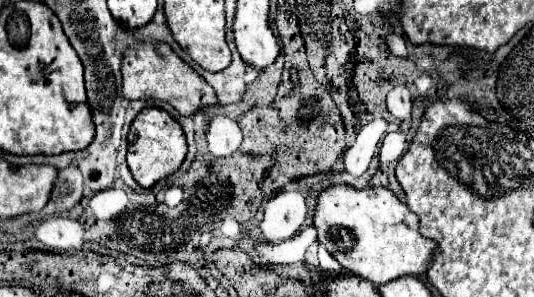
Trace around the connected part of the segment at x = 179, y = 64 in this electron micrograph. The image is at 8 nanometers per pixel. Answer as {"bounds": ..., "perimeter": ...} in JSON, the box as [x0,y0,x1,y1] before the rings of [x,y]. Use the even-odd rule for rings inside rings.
{"bounds":[121,42,215,116],"perimeter":[[[141,42],[125,48],[121,62],[123,96],[129,100],[157,98],[169,102],[179,114],[191,116],[205,106],[215,106],[215,90],[189,66],[185,64],[169,44],[165,42]]]}

